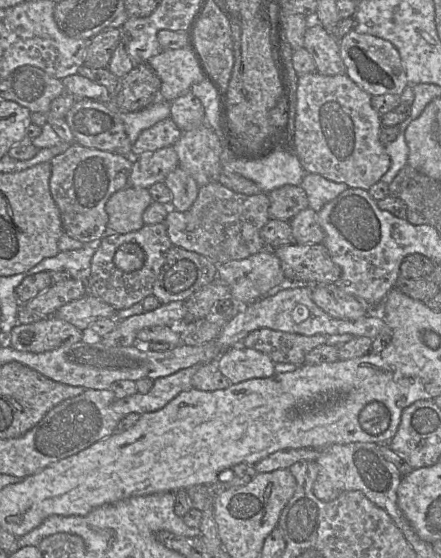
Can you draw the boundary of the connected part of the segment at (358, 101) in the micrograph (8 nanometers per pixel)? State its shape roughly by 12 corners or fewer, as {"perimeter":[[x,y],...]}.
{"perimeter":[[346,73],[298,76],[306,173],[366,191],[391,161]]}

